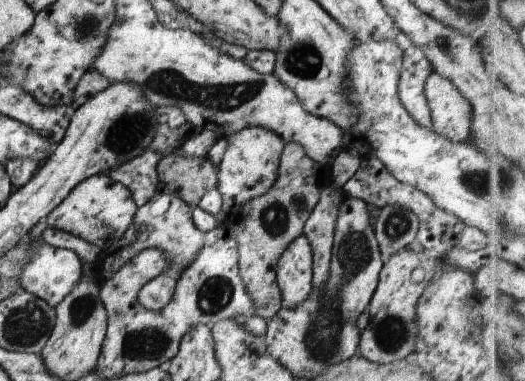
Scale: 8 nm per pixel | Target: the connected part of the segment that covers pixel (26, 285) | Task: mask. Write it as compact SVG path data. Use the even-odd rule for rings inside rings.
M43 219L30 230L28 235L30 248L34 246L34 250L38 250L38 252L24 266L24 270L20 274L20 286L23 291L38 296L44 302L48 302L52 308L55 308L66 298L66 294L72 291L74 284L77 284L82 278L82 262L71 249L54 248L52 244L48 244L42 238L42 232L46 228L48 228L48 224ZM36 242L39 242L40 246Z

